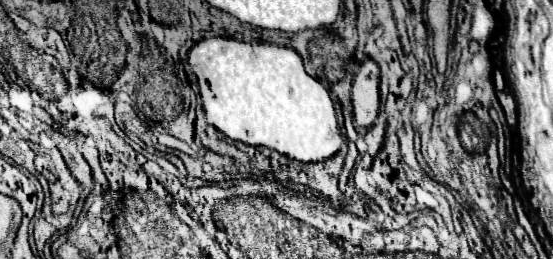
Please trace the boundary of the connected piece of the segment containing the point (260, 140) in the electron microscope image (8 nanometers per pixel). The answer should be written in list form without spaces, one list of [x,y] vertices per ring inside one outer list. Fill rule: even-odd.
[[[208,38],[190,50],[188,64],[198,78],[208,124],[220,130],[226,138],[248,146],[266,146],[298,162],[324,162],[338,154],[344,136],[338,128],[330,92],[324,84],[306,74],[302,58],[296,50],[274,44],[248,44],[234,38]]]

